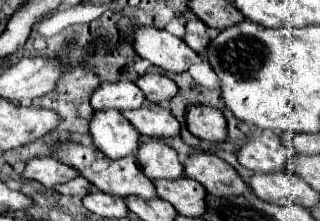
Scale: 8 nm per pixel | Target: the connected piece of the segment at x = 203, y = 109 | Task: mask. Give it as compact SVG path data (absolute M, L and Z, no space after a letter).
M188 105L184 117L186 117L186 127L194 137L216 143L226 139L226 119L222 111L218 111L216 107Z

